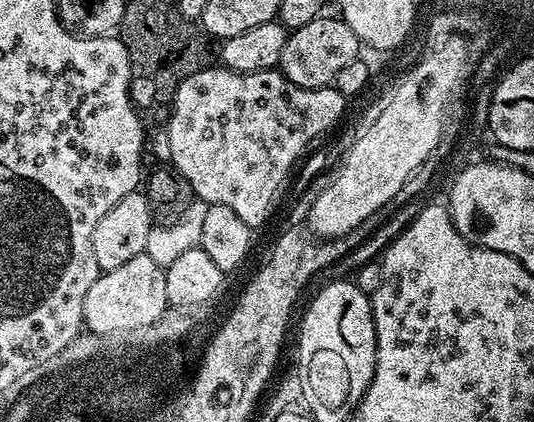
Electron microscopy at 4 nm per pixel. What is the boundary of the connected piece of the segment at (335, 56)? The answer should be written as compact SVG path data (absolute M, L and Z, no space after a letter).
M314 18L306 25L295 28L288 36L286 49L282 49L279 70L299 87L332 85L338 73L342 73L342 69L346 69L346 65L350 65L350 61L354 61L361 54L361 41L344 18L324 18Z

